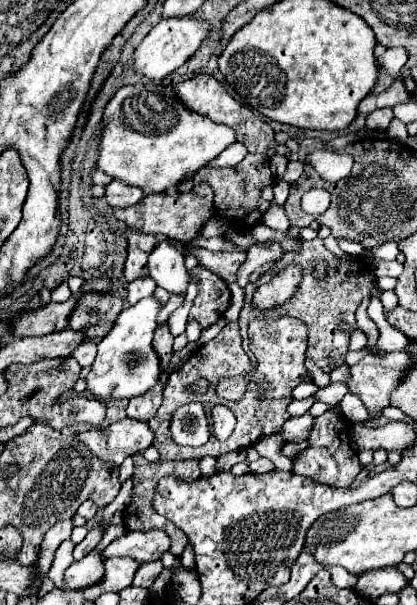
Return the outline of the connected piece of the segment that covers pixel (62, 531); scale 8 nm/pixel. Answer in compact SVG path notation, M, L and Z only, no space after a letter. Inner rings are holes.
M64 519L64 521L58 521L44 537L44 543L42 543L42 549L40 549L40 557L38 561L34 563L36 565L36 575L38 577L46 577L50 565L52 565L52 559L54 559L54 551L58 549L58 545L66 539L70 539L72 535L72 519Z

